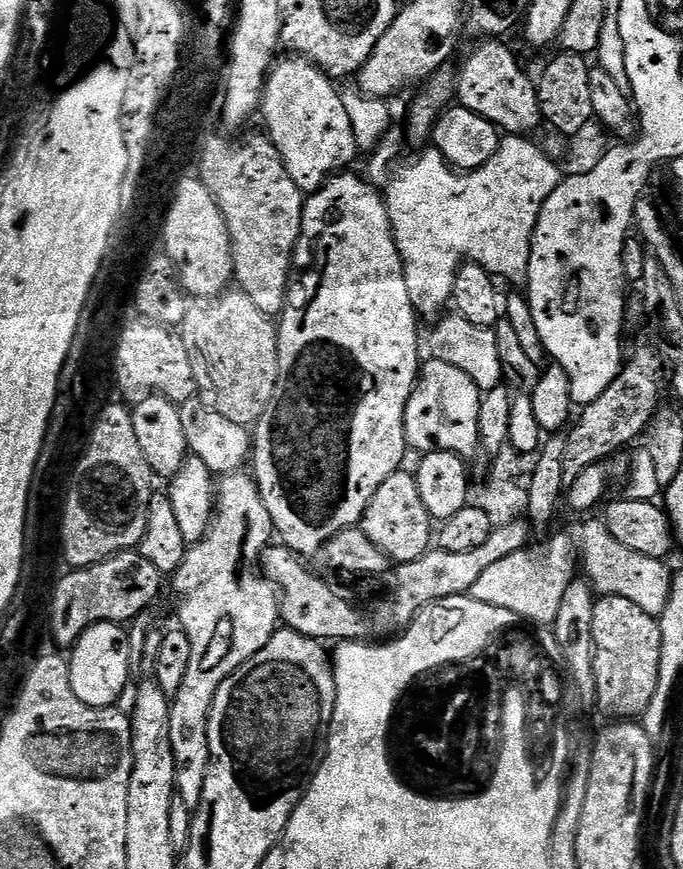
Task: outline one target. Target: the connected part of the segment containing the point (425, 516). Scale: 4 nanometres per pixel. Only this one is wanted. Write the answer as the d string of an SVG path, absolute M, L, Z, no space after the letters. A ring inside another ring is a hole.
M407 470L390 474L390 478L386 478L386 482L378 486L358 526L366 534L366 538L370 538L374 546L381 548L389 561L396 560L397 565L409 564L422 558L434 544L433 518L422 502L415 475Z

